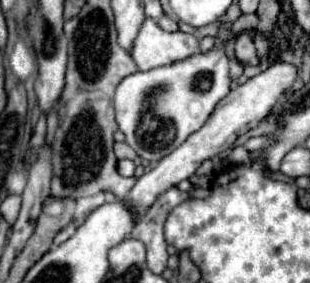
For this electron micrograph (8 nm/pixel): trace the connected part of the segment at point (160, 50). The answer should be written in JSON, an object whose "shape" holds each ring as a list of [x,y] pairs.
{"shape":[[[145,19],[131,57],[141,71],[149,71],[153,67],[171,65],[175,61],[183,61],[199,53],[197,37],[189,33],[167,33],[153,19]]]}

